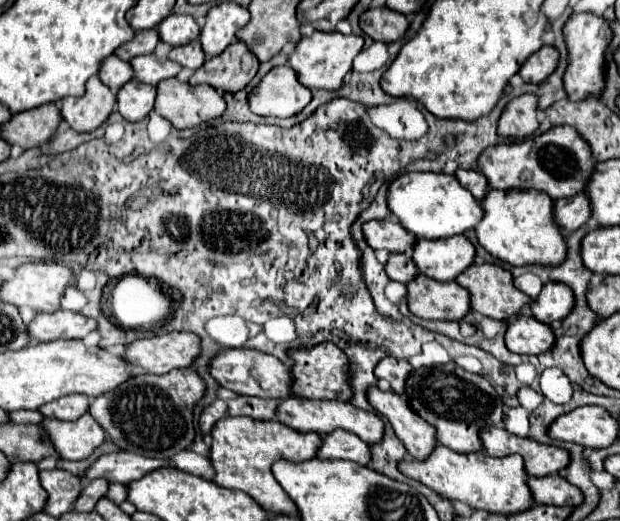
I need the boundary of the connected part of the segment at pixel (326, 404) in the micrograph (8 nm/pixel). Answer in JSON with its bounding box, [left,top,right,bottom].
[276,397,384,443]

